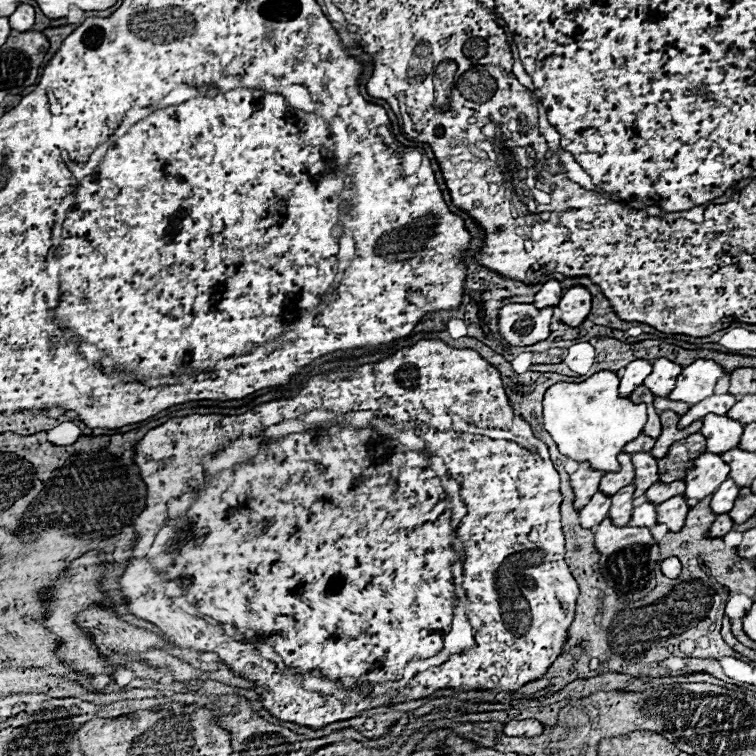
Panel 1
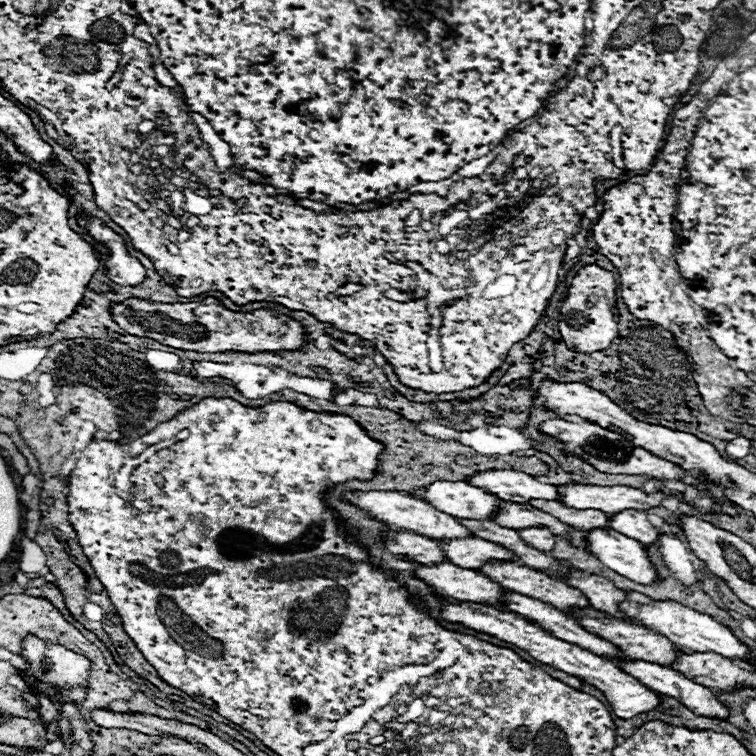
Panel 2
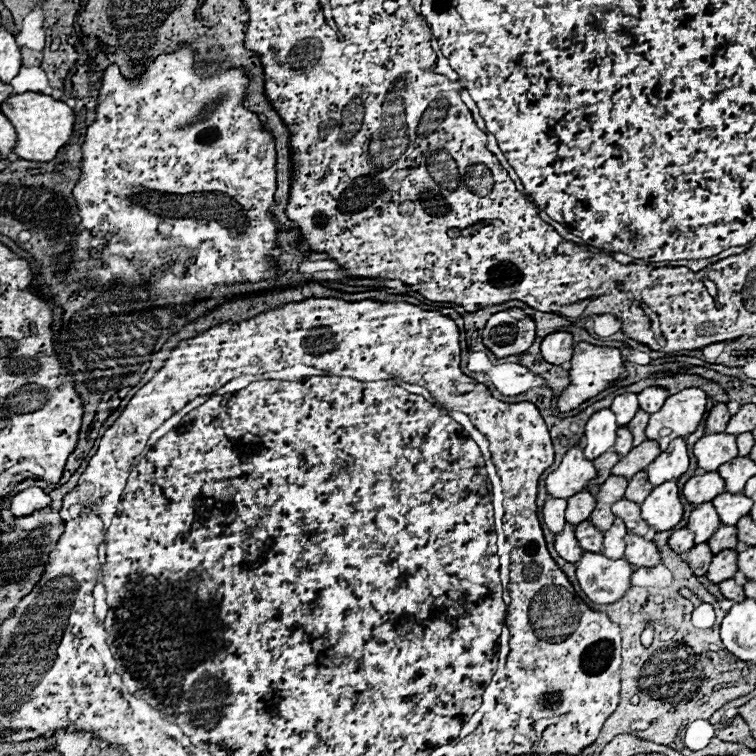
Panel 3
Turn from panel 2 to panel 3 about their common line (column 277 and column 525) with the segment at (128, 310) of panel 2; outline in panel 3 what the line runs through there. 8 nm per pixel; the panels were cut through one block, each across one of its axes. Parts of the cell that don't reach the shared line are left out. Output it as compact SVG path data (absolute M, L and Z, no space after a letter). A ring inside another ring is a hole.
M510 308L492 314L482 336L486 348L490 348L498 358L516 356L524 354L532 346L536 324L524 310Z

